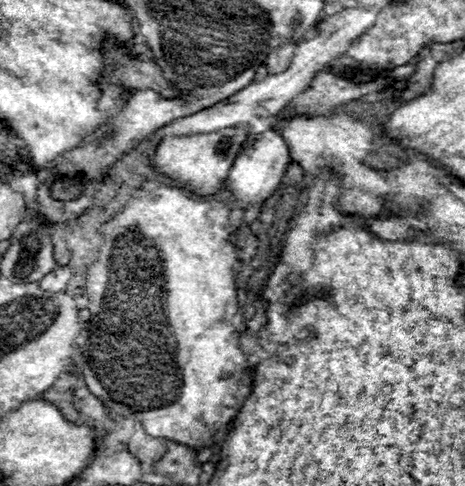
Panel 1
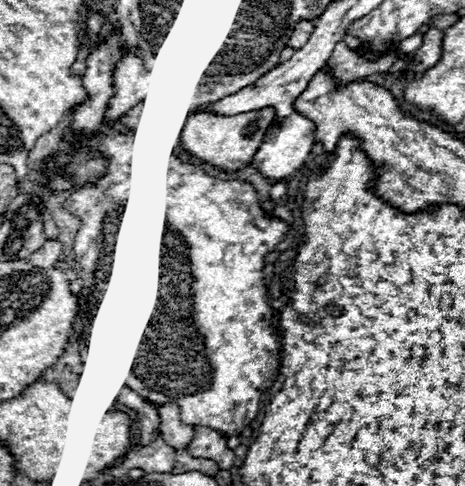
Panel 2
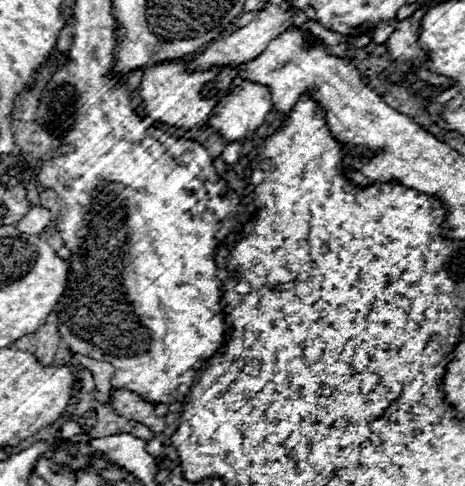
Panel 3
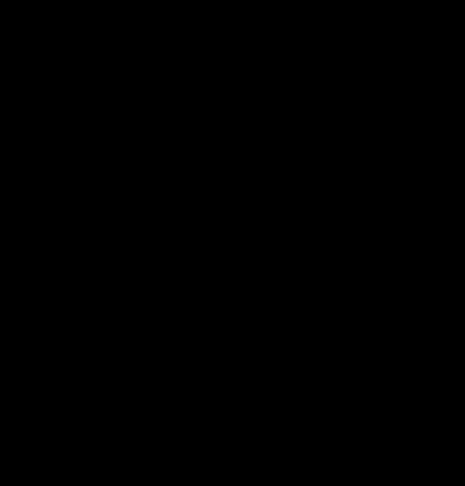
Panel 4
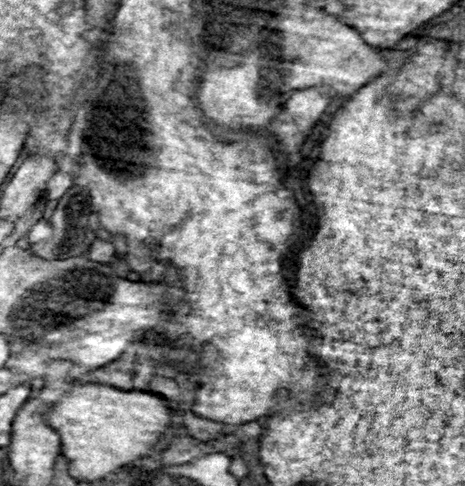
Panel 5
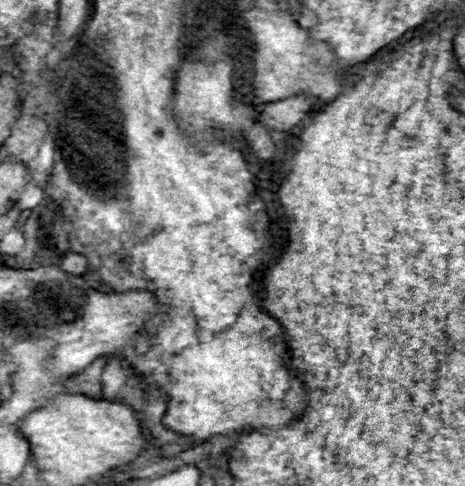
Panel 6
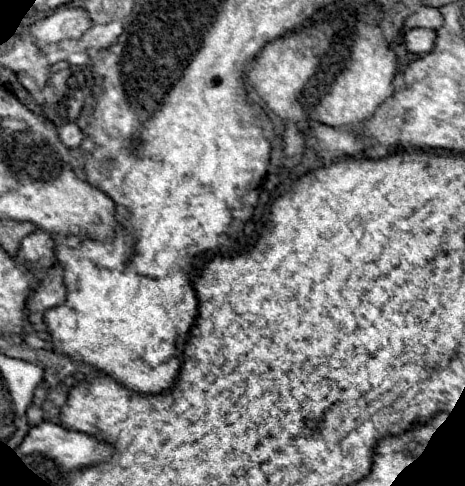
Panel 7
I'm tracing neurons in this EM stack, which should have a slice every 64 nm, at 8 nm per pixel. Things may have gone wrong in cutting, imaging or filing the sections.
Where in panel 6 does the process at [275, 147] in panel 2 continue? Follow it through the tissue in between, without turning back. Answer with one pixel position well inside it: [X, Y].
[282, 116]

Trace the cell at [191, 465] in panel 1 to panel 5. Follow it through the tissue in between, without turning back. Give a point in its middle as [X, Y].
[204, 430]

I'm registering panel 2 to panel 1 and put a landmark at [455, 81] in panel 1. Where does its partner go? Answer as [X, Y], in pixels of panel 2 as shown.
[462, 51]

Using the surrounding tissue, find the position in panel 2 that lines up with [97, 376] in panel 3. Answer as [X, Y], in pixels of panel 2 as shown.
[163, 417]

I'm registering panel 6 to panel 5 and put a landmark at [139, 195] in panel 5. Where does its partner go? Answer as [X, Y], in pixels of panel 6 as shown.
[111, 206]

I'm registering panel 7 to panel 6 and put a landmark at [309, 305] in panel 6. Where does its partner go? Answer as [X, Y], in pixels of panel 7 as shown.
[232, 309]

